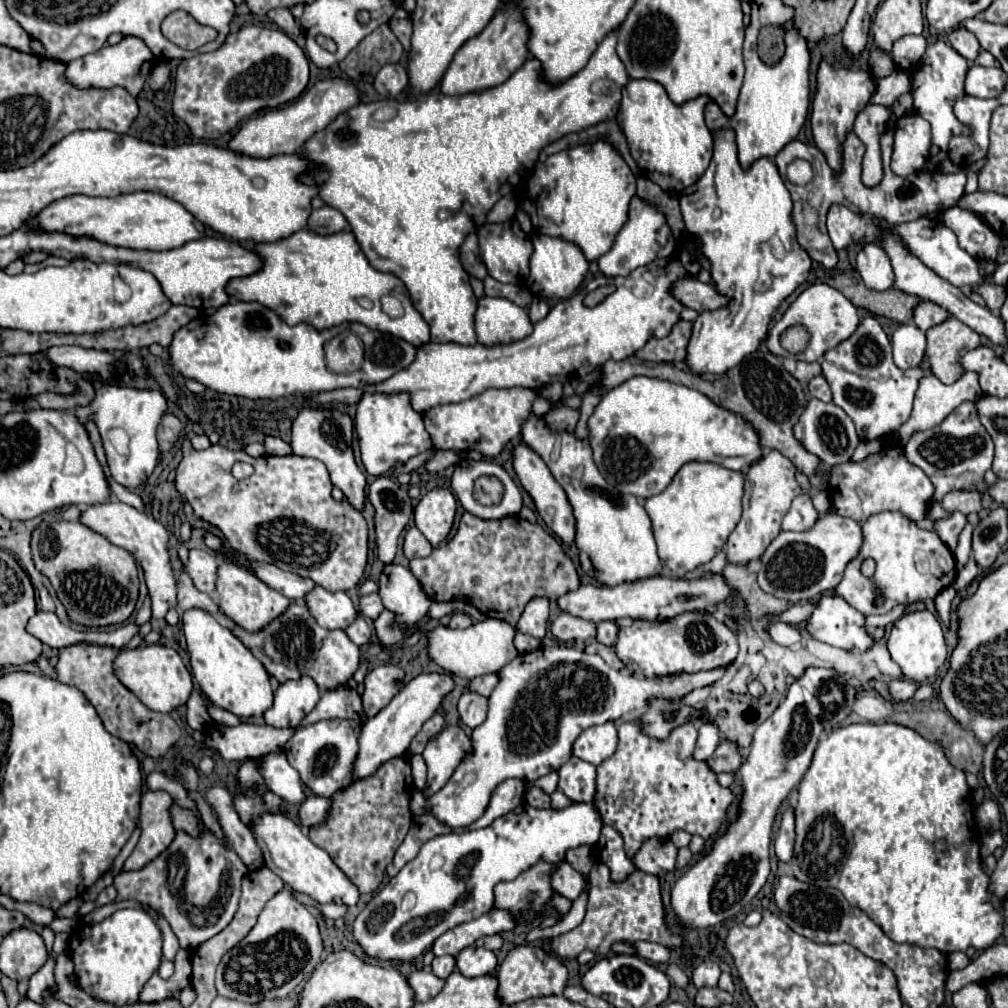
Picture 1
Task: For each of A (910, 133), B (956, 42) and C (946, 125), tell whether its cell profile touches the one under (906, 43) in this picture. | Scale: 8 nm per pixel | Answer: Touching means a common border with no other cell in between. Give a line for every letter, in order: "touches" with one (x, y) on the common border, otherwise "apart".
A: apart
B: apart
C: touches (919, 59)

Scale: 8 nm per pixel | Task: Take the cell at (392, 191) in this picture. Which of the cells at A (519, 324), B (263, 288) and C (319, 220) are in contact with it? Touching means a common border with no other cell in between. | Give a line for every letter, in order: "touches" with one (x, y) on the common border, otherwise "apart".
A: touches (474, 320)
B: touches (397, 277)
C: touches (340, 212)

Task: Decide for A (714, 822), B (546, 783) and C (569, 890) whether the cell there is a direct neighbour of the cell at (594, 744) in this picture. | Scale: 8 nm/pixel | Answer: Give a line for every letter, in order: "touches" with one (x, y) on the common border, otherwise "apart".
A: touches (615, 748)
B: apart
C: apart

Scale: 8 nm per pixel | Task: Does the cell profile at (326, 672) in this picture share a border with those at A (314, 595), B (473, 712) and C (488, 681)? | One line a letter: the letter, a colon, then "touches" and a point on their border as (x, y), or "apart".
A: touches (313, 617)
B: apart
C: apart

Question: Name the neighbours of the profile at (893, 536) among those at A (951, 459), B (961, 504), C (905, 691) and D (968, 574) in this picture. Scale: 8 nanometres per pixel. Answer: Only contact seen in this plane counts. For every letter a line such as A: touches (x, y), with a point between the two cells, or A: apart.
A: apart
B: apart
C: apart
D: touches (955, 576)

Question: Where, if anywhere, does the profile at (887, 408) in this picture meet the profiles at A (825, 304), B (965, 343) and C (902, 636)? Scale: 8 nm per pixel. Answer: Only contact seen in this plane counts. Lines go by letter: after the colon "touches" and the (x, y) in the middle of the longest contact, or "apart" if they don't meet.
A: touches (843, 340)
B: touches (929, 365)
C: apart

